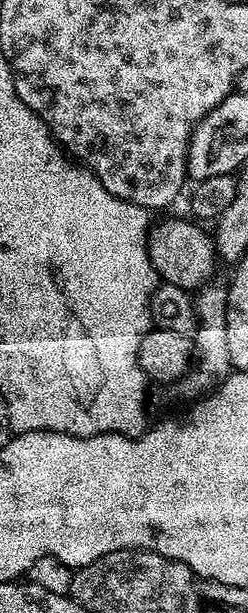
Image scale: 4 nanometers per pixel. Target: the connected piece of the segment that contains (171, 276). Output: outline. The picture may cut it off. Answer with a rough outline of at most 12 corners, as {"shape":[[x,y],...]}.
{"shape":[[188,219],[153,222],[148,256],[163,282],[213,282],[215,238]]}

